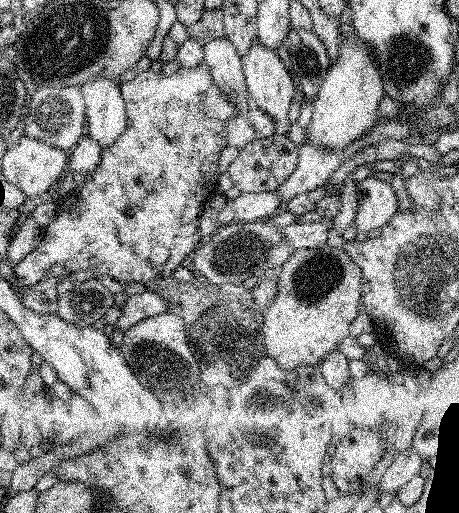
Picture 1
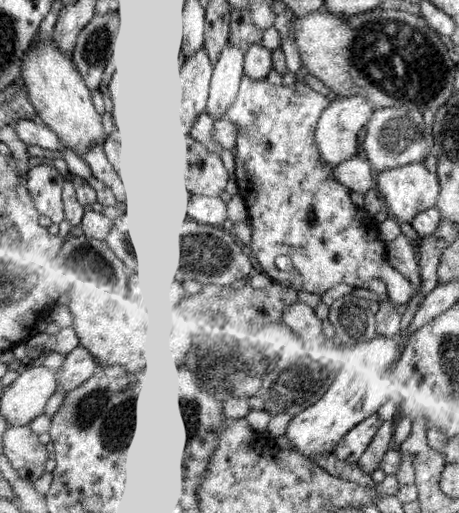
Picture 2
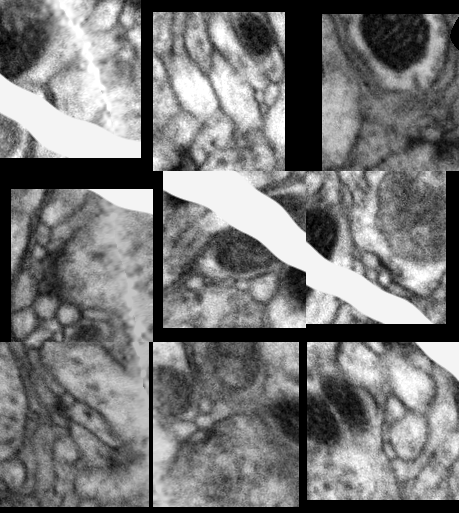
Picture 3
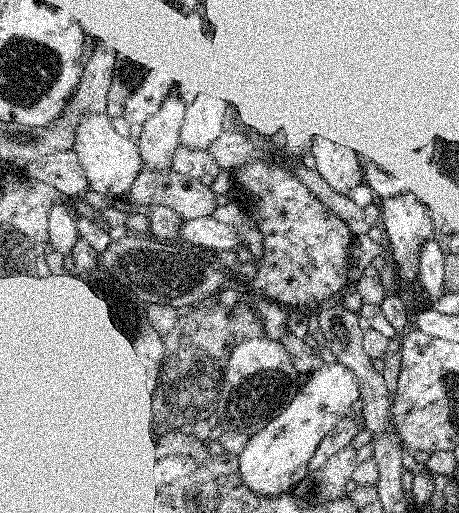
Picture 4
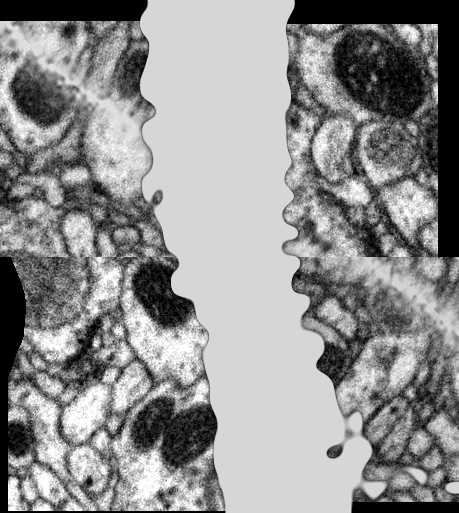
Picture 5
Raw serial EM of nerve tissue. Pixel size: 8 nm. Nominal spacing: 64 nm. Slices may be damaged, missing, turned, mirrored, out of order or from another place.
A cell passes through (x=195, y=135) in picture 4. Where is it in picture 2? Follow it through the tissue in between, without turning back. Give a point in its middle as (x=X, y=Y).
(x=228, y=71)

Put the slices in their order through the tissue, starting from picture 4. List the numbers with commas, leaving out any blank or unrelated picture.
4, 3, 5, 2, 1

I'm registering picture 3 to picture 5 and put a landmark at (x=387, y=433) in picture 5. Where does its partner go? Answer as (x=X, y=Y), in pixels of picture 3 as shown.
(x=97, y=436)

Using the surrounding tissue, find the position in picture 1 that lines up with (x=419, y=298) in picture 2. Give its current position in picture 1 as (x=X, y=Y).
(x=7, y=277)

